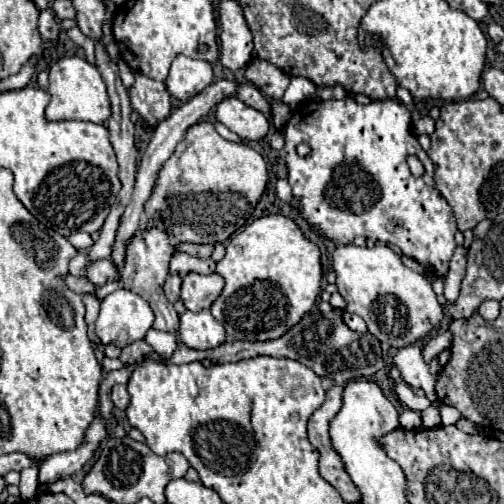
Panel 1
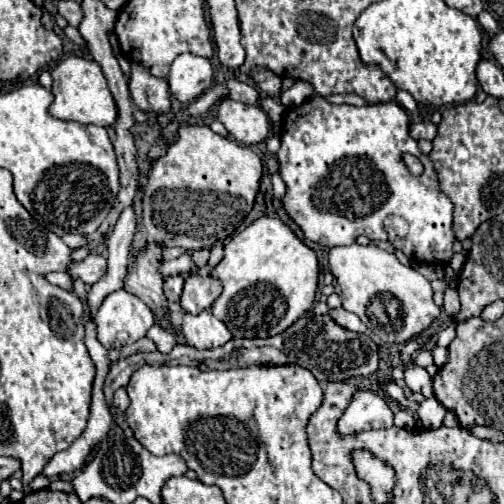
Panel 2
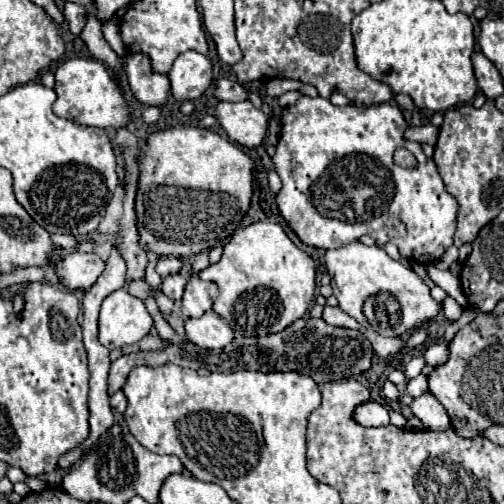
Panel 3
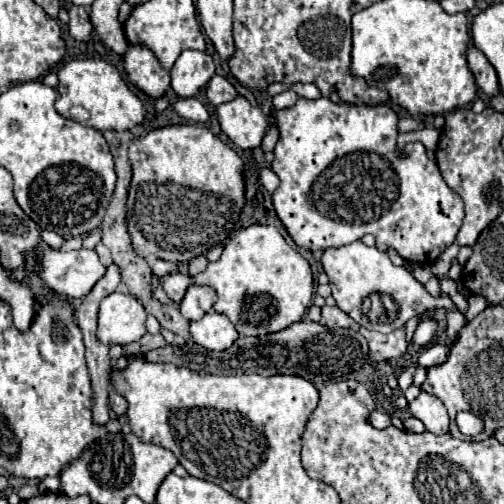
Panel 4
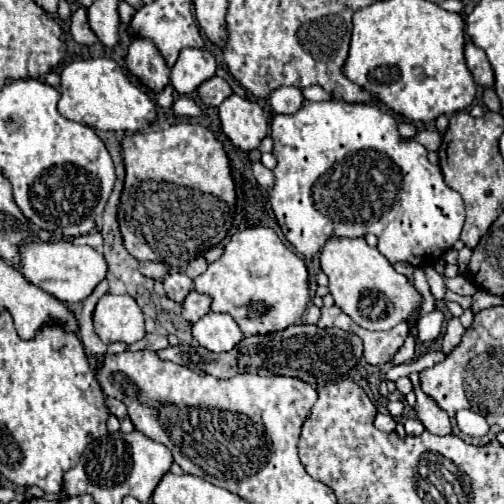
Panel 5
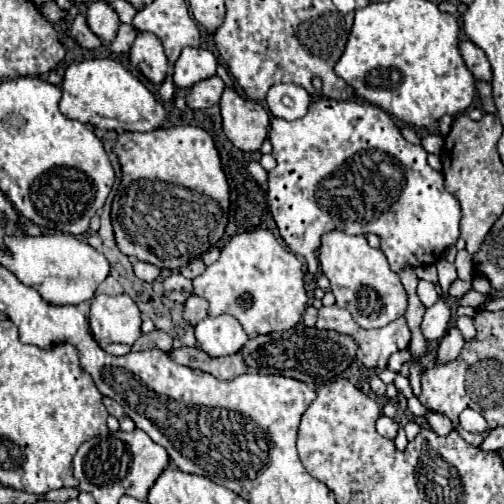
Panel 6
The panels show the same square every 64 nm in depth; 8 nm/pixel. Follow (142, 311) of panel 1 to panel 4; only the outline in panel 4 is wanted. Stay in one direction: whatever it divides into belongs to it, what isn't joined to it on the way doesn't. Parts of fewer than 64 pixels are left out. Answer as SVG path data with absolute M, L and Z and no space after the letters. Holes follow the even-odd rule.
M112 292L100 304L98 340L106 346L138 342L146 334L146 312L136 296Z

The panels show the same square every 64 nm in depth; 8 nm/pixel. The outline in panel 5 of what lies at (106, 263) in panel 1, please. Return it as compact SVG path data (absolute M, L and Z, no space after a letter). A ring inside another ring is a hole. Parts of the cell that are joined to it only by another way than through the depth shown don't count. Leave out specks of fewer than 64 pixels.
M28 242L20 246L20 270L24 278L38 288L46 290L54 298L68 302L68 304L78 304L84 298L92 294L98 282L104 280L108 266L106 260L100 252L96 252L92 246L74 246L70 242Z

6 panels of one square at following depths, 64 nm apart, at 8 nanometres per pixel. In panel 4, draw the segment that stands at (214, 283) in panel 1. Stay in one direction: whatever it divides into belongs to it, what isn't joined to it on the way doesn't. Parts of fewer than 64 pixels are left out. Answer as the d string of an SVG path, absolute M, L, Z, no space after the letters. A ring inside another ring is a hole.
M192 284L180 302L180 312L186 320L200 320L214 304L216 290L210 286L198 286Z

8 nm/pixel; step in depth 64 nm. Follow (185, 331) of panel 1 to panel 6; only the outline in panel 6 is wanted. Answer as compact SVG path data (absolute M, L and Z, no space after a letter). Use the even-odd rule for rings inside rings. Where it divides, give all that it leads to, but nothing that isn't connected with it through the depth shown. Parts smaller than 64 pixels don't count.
M206 316L194 326L196 340L204 352L210 356L236 354L248 340L240 322L234 316Z

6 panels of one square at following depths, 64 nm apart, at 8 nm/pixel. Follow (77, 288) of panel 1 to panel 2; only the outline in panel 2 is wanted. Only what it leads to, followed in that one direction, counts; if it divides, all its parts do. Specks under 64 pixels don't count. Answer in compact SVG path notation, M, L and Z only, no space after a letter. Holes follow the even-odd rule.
M52 272L46 276L52 284L56 286L62 286L64 290L74 290L74 284L72 284L72 278L66 274L66 272Z

